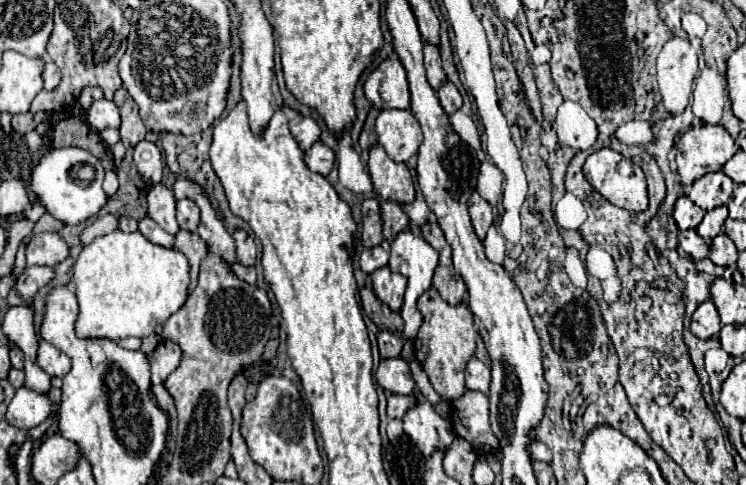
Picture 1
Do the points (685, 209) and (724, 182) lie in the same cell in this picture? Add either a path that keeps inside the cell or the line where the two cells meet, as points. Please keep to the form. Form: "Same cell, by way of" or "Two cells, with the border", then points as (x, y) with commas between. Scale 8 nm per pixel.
Two cells, with the border (685, 194), (690, 201), (693, 201), (705, 212)

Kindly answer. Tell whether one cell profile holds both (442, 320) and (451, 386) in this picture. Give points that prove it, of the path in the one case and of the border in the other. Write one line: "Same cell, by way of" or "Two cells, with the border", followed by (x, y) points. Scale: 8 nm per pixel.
Same cell, by way of (441, 351)

